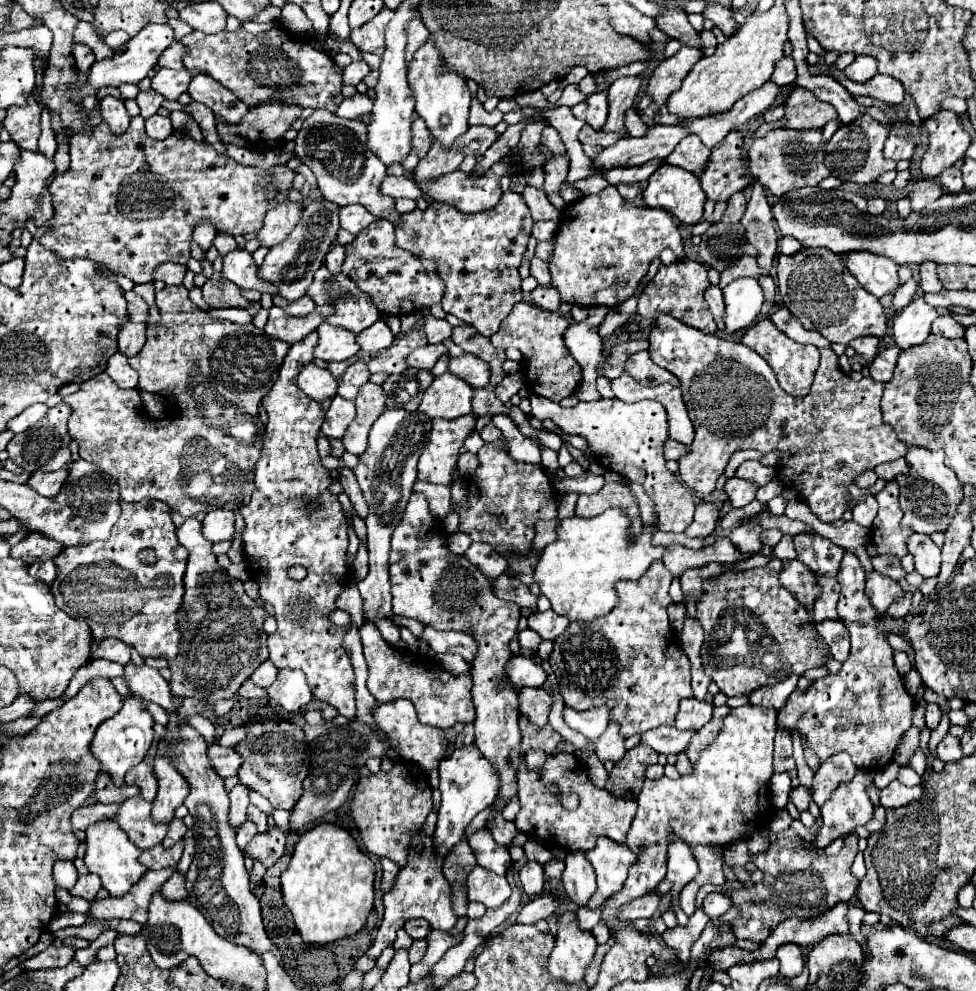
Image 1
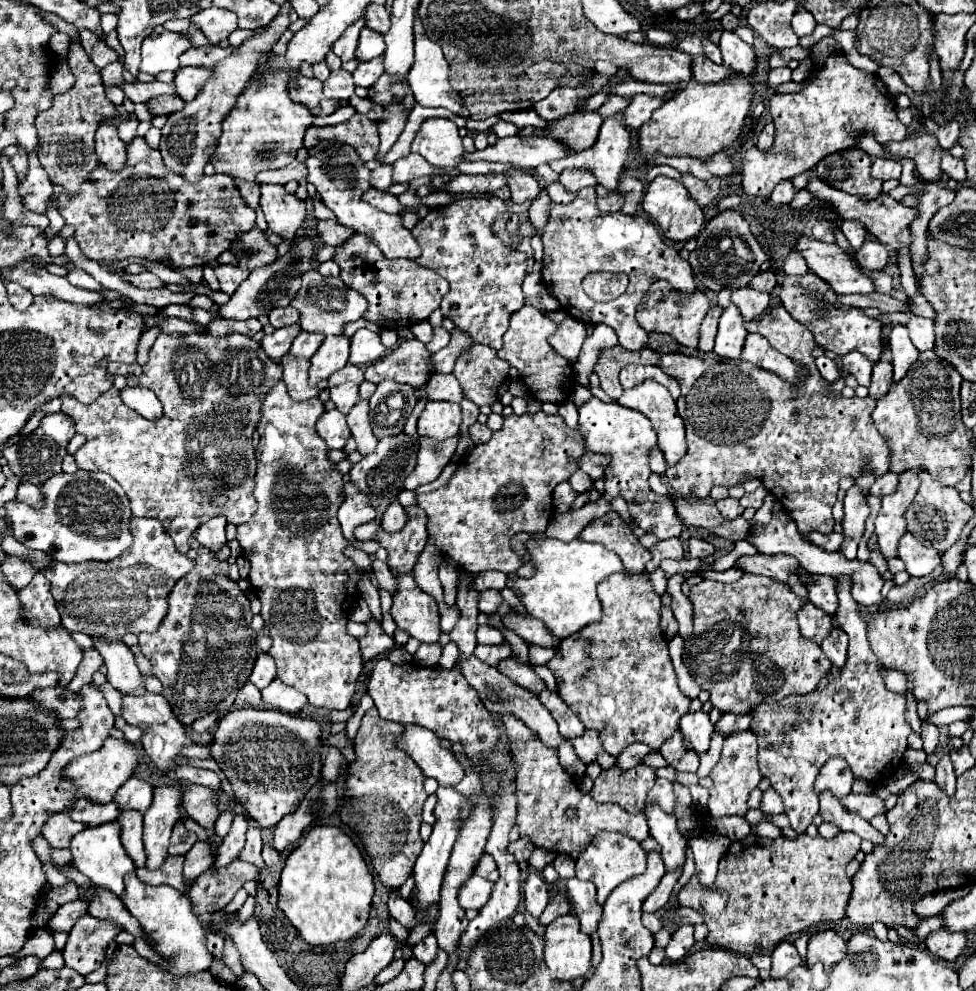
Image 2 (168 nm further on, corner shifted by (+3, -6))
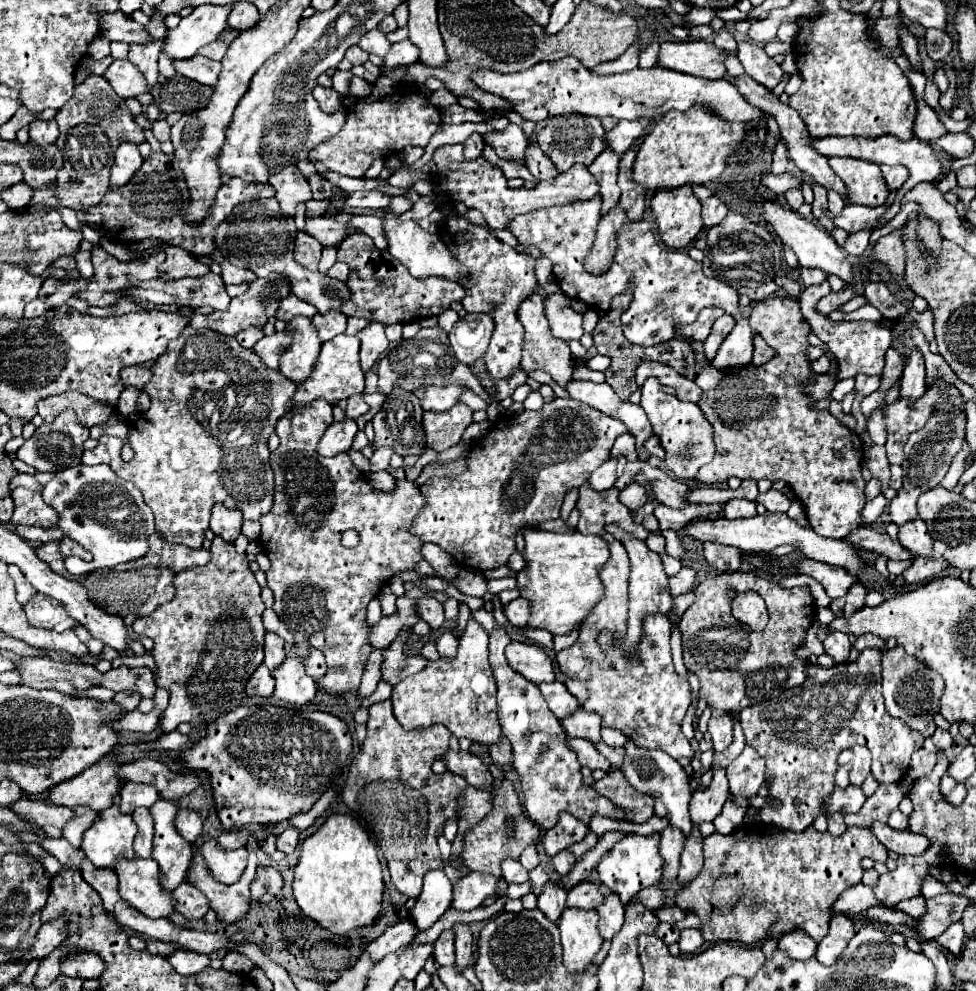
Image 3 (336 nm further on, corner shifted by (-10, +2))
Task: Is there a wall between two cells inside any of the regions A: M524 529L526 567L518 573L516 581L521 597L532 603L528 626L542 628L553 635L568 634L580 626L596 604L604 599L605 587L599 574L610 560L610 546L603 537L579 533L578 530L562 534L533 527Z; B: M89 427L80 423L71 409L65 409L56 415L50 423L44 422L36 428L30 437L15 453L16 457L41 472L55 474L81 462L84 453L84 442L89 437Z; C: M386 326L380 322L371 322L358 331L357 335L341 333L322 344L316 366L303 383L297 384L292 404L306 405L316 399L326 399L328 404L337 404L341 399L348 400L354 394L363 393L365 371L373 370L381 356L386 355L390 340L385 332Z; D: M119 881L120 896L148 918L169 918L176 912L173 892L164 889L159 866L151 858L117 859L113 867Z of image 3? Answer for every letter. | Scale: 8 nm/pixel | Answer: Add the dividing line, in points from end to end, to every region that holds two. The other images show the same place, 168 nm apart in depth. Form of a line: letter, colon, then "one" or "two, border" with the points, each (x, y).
A: one
B: one
C: two, border (357, 335), (360, 341), (358, 358), (360, 367), (364, 372)
D: one

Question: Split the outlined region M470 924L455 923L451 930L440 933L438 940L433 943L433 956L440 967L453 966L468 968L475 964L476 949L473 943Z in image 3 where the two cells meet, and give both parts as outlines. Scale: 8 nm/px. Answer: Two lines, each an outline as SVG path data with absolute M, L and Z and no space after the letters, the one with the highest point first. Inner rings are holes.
M466 922L455 923L451 931L455 935L455 963L461 968L468 968L475 964L476 949L473 943L470 924Z
M451 930L440 933L433 943L433 954L440 967L455 965L455 935Z

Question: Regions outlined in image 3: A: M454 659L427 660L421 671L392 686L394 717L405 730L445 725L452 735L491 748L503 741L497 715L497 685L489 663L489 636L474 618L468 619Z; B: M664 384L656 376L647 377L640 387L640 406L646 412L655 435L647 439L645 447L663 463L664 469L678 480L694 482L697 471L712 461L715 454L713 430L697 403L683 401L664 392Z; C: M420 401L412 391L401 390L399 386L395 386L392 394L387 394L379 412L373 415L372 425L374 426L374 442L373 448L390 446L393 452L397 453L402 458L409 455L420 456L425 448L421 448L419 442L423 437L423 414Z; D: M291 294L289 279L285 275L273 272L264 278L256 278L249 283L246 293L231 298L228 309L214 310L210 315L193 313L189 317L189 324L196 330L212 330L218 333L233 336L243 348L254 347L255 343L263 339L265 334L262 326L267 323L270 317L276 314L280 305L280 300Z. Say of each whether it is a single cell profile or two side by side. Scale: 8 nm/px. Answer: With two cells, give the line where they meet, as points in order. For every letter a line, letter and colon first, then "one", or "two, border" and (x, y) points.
A: one
B: two, border (655, 433), (665, 450), (663, 462)
C: one
D: two, border (261, 326), (250, 325), (233, 336)

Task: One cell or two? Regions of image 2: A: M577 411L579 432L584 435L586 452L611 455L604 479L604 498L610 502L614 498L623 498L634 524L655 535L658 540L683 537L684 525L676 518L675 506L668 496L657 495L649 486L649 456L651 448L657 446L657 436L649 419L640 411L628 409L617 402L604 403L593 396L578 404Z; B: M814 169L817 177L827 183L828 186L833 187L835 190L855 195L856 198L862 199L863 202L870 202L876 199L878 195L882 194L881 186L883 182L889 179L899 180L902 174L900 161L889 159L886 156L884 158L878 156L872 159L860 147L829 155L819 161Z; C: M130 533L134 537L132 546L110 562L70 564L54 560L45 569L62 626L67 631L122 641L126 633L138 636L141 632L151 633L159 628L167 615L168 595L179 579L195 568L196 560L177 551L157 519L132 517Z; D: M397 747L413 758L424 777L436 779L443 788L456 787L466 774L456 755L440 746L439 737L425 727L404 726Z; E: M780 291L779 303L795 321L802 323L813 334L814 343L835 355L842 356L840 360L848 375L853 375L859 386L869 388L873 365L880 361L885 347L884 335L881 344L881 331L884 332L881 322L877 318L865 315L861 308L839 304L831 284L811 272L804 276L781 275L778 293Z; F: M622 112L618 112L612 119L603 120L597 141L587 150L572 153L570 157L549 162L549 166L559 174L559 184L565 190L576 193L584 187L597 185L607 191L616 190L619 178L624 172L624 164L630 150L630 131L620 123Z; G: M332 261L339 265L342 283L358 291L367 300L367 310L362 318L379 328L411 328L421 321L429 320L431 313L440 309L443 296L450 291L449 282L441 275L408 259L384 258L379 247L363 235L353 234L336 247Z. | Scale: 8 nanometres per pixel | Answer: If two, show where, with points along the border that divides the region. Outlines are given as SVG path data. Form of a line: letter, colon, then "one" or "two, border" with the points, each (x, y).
A: one
B: two, border (873, 159), (871, 161), (870, 174), (882, 182)
C: one
D: one
E: two, border (842, 356), (852, 351), (857, 351), (874, 363)
F: two, border (560, 174), (565, 168), (584, 169), (594, 176), (598, 184)
G: one

